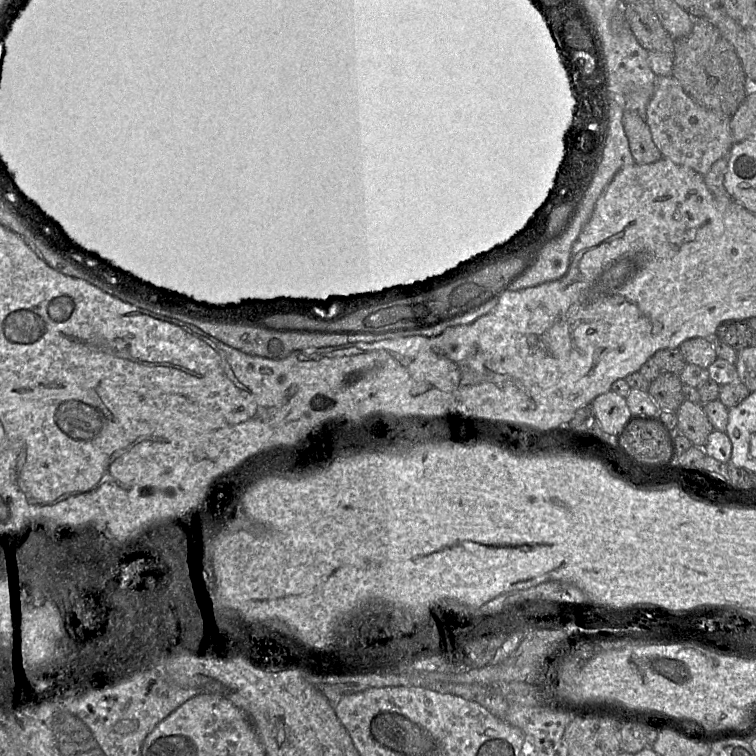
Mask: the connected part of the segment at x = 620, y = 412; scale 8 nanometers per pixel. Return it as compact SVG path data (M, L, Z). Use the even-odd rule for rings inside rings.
M611 390L596 397L591 405L601 428L611 436L618 437L632 418L626 399Z

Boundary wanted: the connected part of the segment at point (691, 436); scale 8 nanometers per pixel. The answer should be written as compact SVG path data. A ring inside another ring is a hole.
M684 400L675 412L677 432L684 435L692 445L703 448L714 429L703 410L703 404Z

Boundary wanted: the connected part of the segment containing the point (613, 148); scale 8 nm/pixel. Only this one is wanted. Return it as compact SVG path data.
M609 99L609 104L610 118L608 136L598 171L600 171L602 167L605 168L608 162L610 164L613 160L612 157L616 157L618 160L623 160L621 165L616 165L615 169L612 170L612 175L610 175L612 181L620 169L636 162L632 156L629 141L623 126L622 118L624 110L615 100Z

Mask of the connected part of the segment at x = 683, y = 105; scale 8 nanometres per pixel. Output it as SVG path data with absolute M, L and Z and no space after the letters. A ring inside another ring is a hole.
M658 76L648 108L648 124L654 143L663 157L706 175L712 165L729 154L732 147L731 116L706 109L695 102L673 76Z

